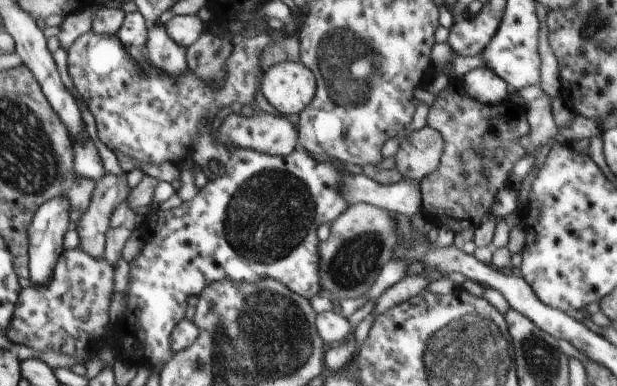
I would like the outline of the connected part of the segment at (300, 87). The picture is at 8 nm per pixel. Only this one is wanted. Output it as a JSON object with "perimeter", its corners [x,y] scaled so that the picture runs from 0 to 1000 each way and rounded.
{"perimeter":[[[460,158],[425,194],[423,238],[459,298],[488,293],[511,251],[511,194],[486,158]]]}

